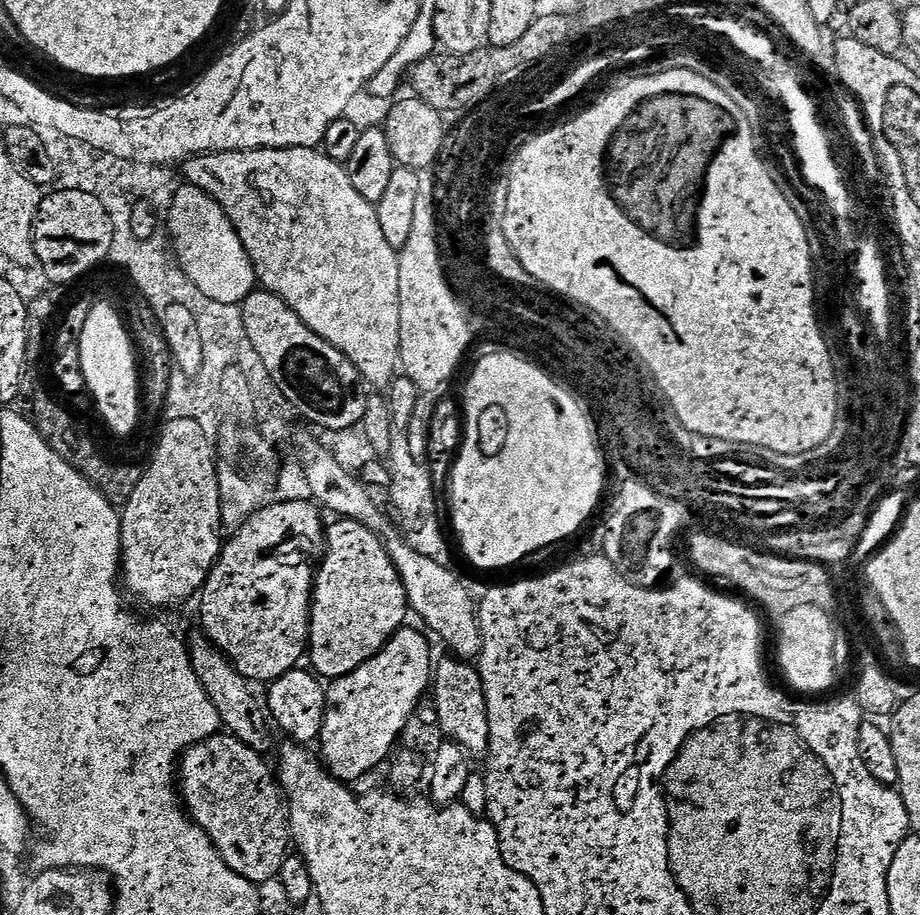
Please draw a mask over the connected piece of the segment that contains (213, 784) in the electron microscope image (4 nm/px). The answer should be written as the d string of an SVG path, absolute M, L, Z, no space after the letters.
M219 732L188 748L178 768L183 776L180 794L190 817L211 838L230 870L257 886L279 877L294 842L283 789L261 756L231 733Z

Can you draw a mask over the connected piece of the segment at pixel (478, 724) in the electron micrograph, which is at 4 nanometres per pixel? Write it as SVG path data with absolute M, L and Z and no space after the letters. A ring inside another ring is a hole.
M451 658L435 665L434 692L436 688L436 716L438 727L451 743L460 744L473 757L483 757L492 744L488 703L484 683L479 671L471 663ZM476 755L476 756L475 756Z

